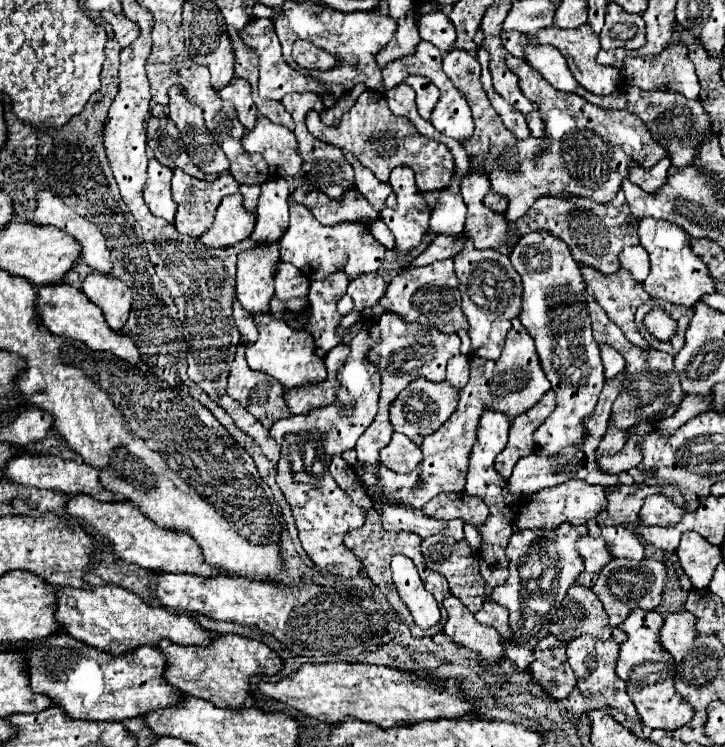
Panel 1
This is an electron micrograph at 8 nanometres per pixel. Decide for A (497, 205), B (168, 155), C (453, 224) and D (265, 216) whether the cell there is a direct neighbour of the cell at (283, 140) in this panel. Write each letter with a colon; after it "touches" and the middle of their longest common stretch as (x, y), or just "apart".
A: apart
B: apart
C: apart
D: touches (279, 176)

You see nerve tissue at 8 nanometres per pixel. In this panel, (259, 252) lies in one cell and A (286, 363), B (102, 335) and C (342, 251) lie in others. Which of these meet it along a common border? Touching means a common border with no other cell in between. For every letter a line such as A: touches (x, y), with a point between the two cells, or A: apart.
A: touches (261, 312)
B: apart
C: touches (278, 251)

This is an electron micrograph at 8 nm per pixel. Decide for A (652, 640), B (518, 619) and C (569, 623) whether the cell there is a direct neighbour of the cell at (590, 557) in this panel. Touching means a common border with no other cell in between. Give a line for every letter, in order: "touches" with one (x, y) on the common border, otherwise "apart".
A: apart
B: touches (581, 556)
C: touches (583, 584)

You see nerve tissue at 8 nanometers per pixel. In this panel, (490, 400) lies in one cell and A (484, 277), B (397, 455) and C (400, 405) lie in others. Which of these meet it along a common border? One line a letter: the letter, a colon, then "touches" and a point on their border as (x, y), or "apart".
A: touches (501, 348)
B: touches (405, 473)
C: touches (444, 421)

